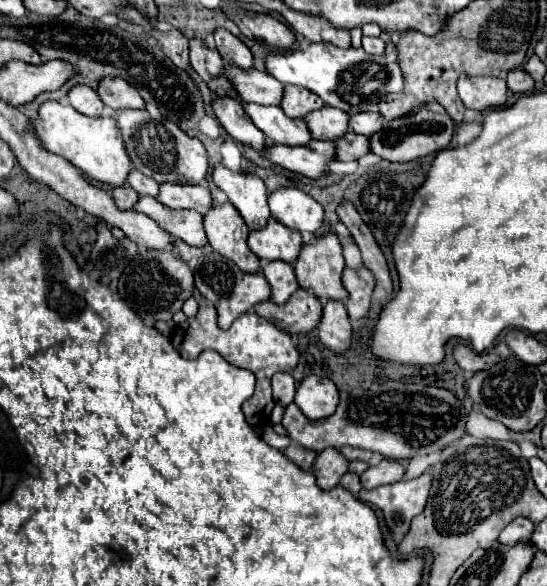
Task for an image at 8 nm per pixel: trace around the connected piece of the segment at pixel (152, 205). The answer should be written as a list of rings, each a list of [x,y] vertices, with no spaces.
[[[139,197],[139,201],[133,205],[133,209],[149,215],[153,221],[159,223],[159,227],[163,227],[173,237],[185,241],[187,245],[205,247],[209,243],[207,235],[205,235],[205,227],[203,227],[203,215],[197,211],[169,209],[151,197]]]

